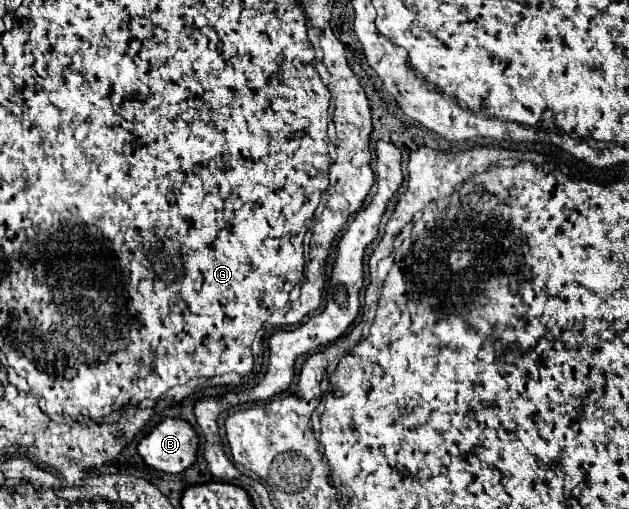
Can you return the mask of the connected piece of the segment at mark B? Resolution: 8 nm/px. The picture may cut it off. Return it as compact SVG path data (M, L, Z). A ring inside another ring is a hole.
M162 418L138 444L138 454L146 466L180 474L196 462L198 434L194 428L180 418Z

